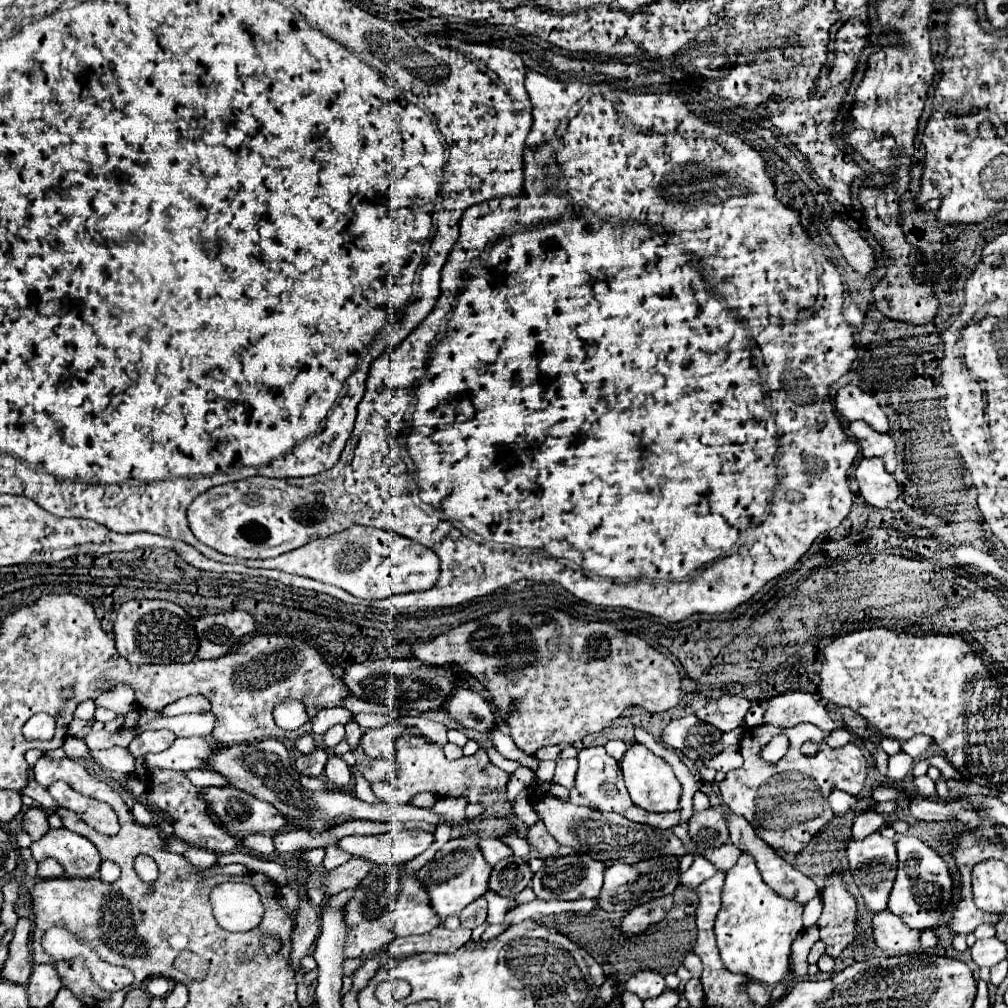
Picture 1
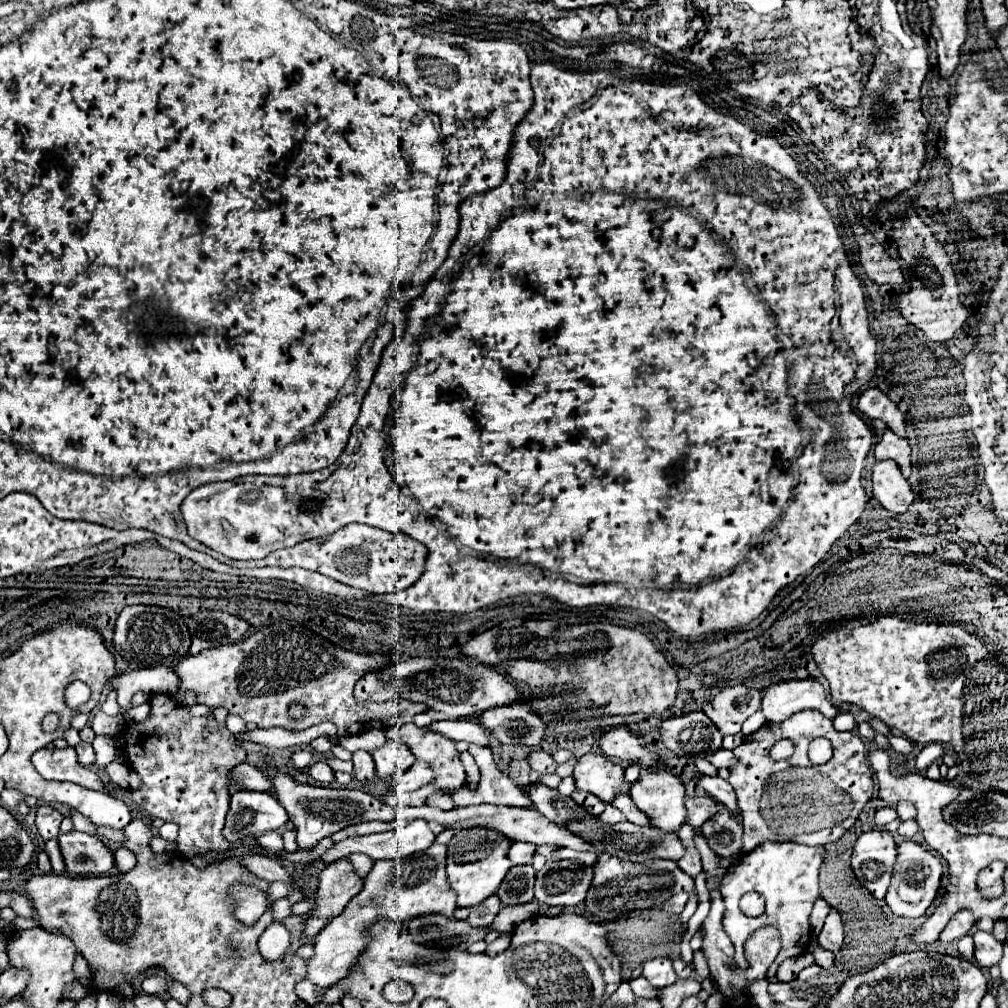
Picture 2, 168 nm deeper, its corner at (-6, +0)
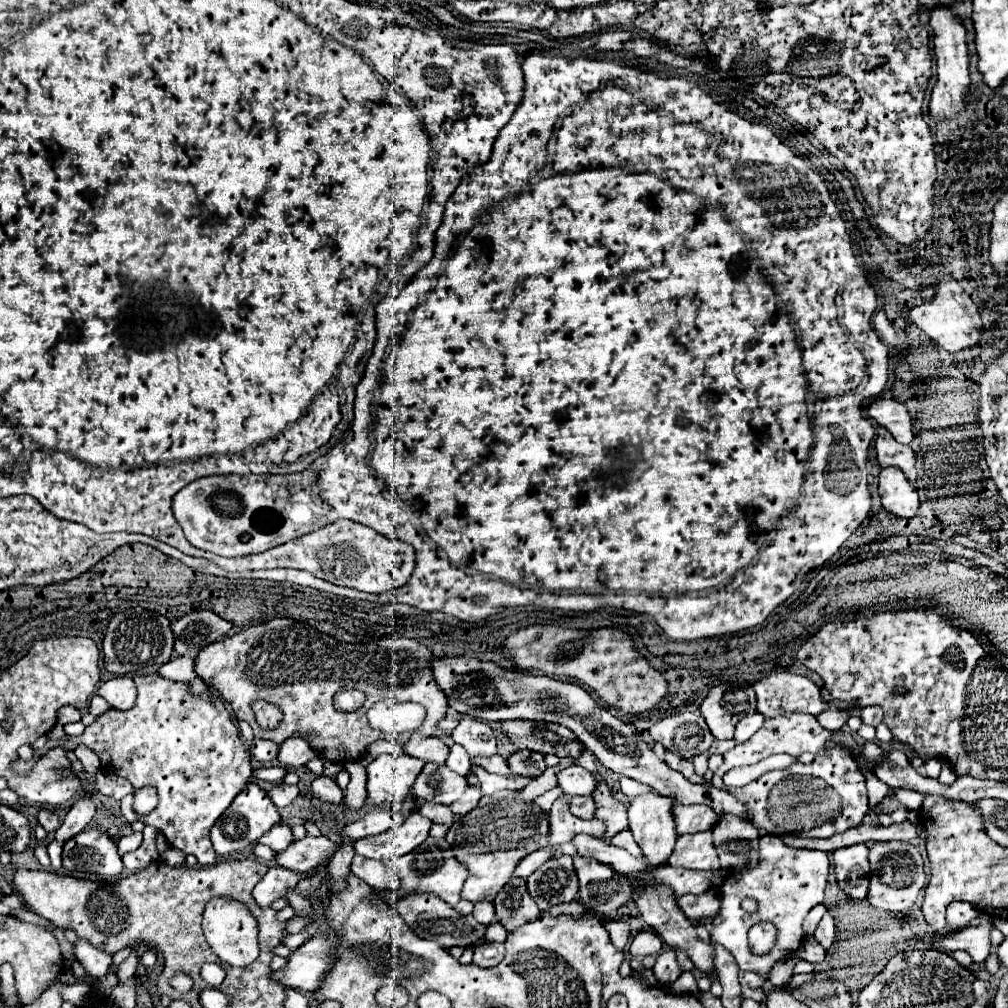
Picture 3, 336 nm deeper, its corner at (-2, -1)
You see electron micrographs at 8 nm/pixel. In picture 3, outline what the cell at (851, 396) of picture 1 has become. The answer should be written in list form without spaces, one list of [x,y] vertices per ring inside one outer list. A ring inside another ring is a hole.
[[[876,399],[868,407],[868,417],[874,419],[880,427],[886,427],[898,443],[910,443],[914,437],[912,417],[908,409],[896,399]]]

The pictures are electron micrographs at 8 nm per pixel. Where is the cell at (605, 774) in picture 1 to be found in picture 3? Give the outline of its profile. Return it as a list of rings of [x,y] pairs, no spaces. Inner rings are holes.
[[[568,765],[568,767],[560,769],[556,773],[556,779],[558,779],[558,787],[570,797],[590,795],[598,783],[596,777],[580,765]]]

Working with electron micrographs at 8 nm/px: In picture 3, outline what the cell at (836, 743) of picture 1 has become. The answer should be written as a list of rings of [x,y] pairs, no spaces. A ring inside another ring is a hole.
[[[824,709],[816,719],[818,719],[818,723],[824,727],[824,729],[828,729],[828,731],[838,731],[838,729],[842,729],[844,725],[846,725],[846,721],[848,721],[848,711],[844,711],[844,709]]]

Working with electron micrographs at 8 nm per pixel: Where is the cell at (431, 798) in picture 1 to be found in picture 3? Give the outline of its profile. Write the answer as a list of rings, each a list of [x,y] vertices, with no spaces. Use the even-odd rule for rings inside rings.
[[[422,803],[418,809],[420,815],[428,817],[432,823],[444,823],[450,825],[454,819],[454,813],[448,805],[436,805],[436,803]]]

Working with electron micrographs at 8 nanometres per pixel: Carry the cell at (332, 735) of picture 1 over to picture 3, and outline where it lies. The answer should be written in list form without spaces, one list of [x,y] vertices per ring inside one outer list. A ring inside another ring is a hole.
[[[286,739],[280,745],[276,759],[284,767],[300,767],[300,765],[306,765],[308,761],[312,761],[314,757],[318,757],[316,751],[304,739]]]

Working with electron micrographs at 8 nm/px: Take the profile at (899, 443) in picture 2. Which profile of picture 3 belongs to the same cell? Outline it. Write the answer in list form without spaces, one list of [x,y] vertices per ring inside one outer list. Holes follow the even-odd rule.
[[[878,429],[876,453],[878,453],[880,467],[898,467],[898,469],[902,469],[910,483],[914,483],[918,479],[916,455],[914,455],[912,447],[898,443],[886,429]]]

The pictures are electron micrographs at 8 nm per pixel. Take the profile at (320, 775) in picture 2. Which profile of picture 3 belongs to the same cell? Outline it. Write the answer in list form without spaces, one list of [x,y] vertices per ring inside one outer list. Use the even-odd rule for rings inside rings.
[[[322,775],[322,777],[318,777],[318,779],[312,781],[312,797],[318,799],[318,801],[322,801],[322,803],[334,803],[334,805],[338,805],[344,799],[344,793],[336,785],[334,779]]]

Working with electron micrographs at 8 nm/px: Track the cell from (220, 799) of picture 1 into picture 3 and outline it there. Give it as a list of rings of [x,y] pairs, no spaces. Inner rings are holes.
[[[248,783],[246,791],[242,791],[214,823],[214,827],[210,829],[210,839],[218,855],[228,855],[258,841],[266,831],[270,831],[270,827],[278,823],[280,823],[280,813],[278,813],[278,807],[268,797],[268,793],[258,783]]]

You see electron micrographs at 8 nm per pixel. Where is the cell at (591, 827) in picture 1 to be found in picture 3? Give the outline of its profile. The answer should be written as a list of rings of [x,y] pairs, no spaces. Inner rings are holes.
[[[628,829],[620,831],[618,835],[614,835],[614,837],[610,839],[610,843],[612,843],[612,845],[618,845],[618,847],[622,847],[622,849],[626,849],[628,853],[634,853],[634,857],[642,857],[642,851],[640,851],[640,847],[634,843],[634,837],[630,835]]]

